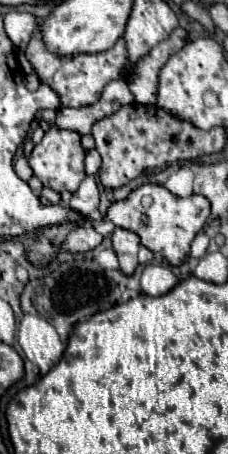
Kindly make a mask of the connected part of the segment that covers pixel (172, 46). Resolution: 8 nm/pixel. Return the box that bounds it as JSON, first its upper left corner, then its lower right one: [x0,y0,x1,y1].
[128,27,187,105]

